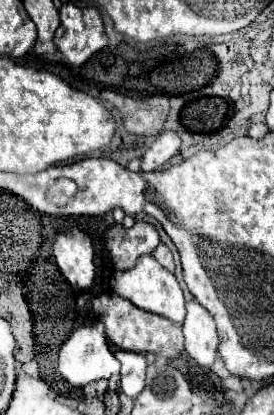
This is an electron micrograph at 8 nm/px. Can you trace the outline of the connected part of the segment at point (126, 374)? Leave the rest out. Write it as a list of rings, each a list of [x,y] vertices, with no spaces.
[[[115,351],[115,357],[121,361],[121,389],[125,395],[135,397],[145,387],[145,369],[147,361],[141,353]]]

